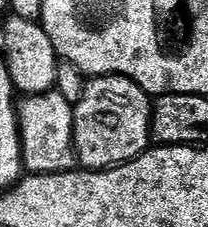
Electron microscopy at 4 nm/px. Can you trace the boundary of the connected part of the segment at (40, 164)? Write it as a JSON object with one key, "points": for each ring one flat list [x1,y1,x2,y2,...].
{"points":[[58,89,49,90,45,94,33,94,24,97,17,106,19,123,19,149,23,155,23,170,27,174,64,174,67,170,76,169,77,159,73,149,75,136,75,111,72,103,59,94]]}

